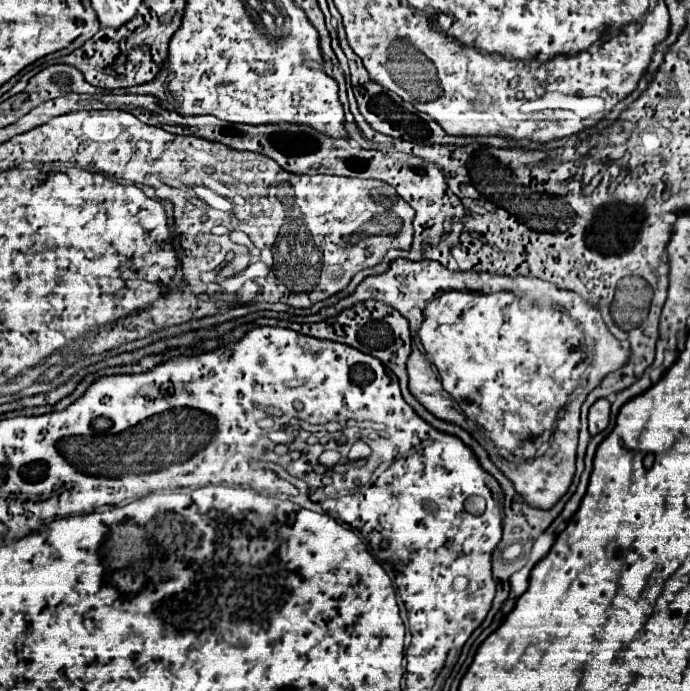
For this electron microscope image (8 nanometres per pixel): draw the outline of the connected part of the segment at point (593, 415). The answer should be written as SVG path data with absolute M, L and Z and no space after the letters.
M597 400L597 404L591 406L591 410L589 410L589 434L591 436L595 436L607 428L609 412L611 412L609 400Z

